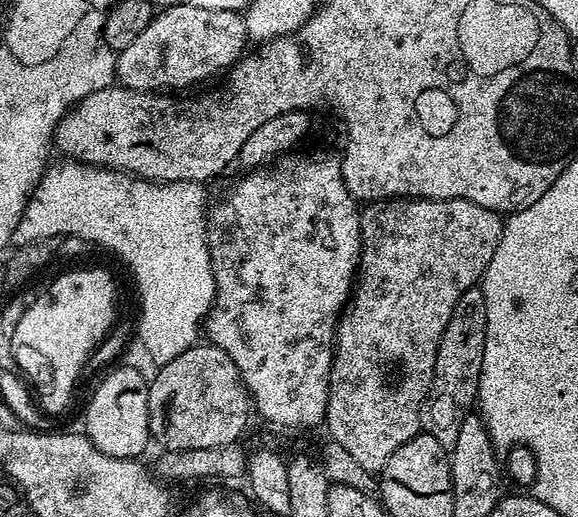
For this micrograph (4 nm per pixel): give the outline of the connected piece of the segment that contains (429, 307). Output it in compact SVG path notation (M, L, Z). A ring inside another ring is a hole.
M385 198L382 202L368 203L361 211L361 264L355 279L352 295L337 320L337 345L333 348L333 367L329 373L329 403L325 409L324 425L329 426L328 437L345 448L360 467L372 472L379 472L391 460L391 452L395 448L403 448L407 440L422 433L421 406L433 382L435 372L435 356L439 352L439 340L447 328L447 320L451 320L451 312L455 304L459 304L459 296L472 286L480 283L485 274L487 264L491 264L491 256L495 256L495 248L499 248L502 215L496 210L488 210L479 204L471 204L462 198Z

